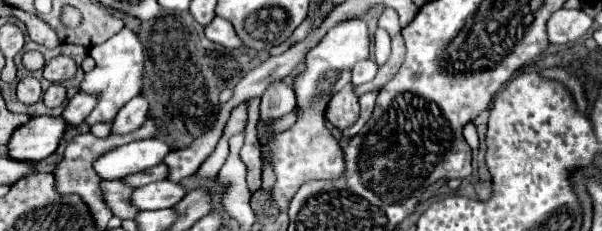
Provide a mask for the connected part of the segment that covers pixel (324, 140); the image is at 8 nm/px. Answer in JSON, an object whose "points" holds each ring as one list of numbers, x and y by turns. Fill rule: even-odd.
{"points":[[354,19,340,23,328,31,328,35,306,55,308,67,296,75,294,79,294,95,296,95,296,123,268,139,266,147,270,149,270,157,262,159,262,167,268,161,272,171,276,173,276,181,270,189,270,197,262,203,264,215,278,215,288,211,296,189,308,181,326,179,334,181,344,177,344,153,340,141,326,127,326,107,332,95,336,95,344,85,352,79,352,67,356,61,364,61,370,55,370,37,364,19]]}

